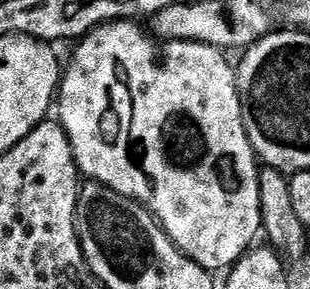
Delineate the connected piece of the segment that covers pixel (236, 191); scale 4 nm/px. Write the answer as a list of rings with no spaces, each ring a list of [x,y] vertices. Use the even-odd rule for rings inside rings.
[[[115,20],[109,24],[101,24],[99,28],[86,33],[77,41],[68,66],[63,69],[56,89],[54,114],[66,135],[70,151],[73,154],[74,165],[79,173],[93,183],[101,184],[112,192],[125,193],[126,176],[136,187],[142,188],[147,196],[146,204],[152,215],[158,219],[157,227],[164,233],[167,241],[175,249],[179,248],[188,259],[202,270],[214,268],[229,269],[235,260],[246,255],[248,249],[255,243],[254,235],[259,235],[262,226],[262,210],[258,206],[258,174],[254,168],[256,157],[246,142],[246,132],[242,128],[242,118],[238,107],[238,89],[236,76],[226,65],[226,60],[217,48],[209,48],[206,44],[193,44],[187,40],[164,40],[159,42],[153,35],[142,33],[141,23],[129,20]],[[138,163],[138,172],[133,168]]]

